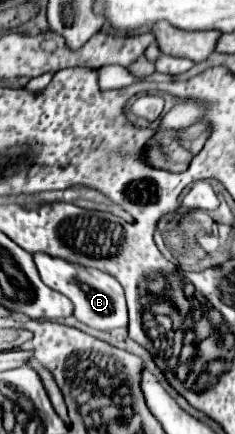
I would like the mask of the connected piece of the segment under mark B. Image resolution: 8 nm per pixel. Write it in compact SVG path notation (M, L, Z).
M36 253L34 263L42 281L56 289L58 293L66 295L74 303L74 317L94 329L116 329L128 325L128 311L122 285L108 273L98 271L94 267L84 267L78 263L70 263L60 257L52 257L46 253Z

